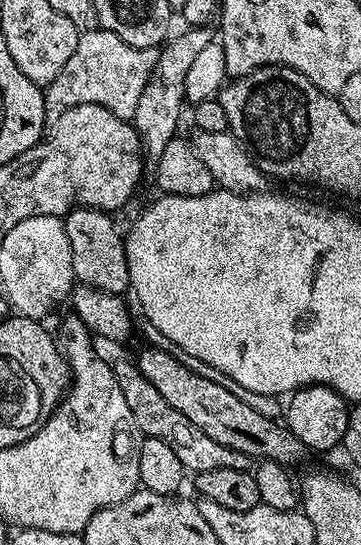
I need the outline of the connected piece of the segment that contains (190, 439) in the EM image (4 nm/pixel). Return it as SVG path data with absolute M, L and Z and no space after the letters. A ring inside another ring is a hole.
M127 359L121 360L120 363L116 362L114 368L117 385L121 385L121 393L125 393L123 406L133 412L133 421L137 421L146 438L165 441L165 445L171 446L173 453L177 453L181 465L188 472L198 473L215 469L252 470L251 457L218 444L212 437L203 433L197 425L193 425L189 417L181 417L181 413L177 413L177 409L173 409L173 405L169 405L169 401L165 401L165 397L161 397L161 393L157 393L153 385L149 385L149 381L139 372L138 366L132 360L131 363Z

